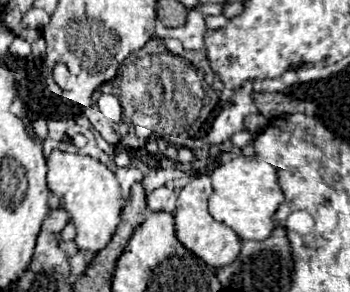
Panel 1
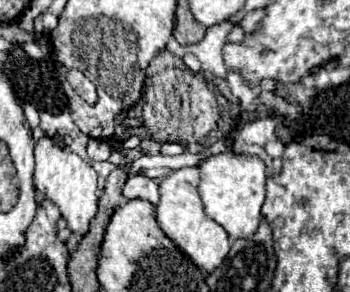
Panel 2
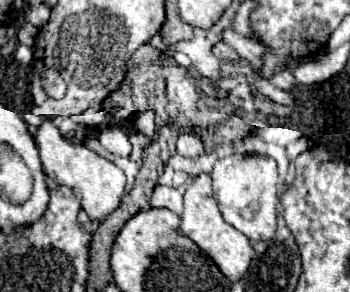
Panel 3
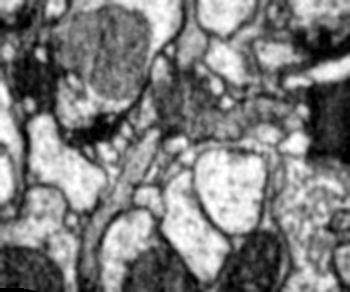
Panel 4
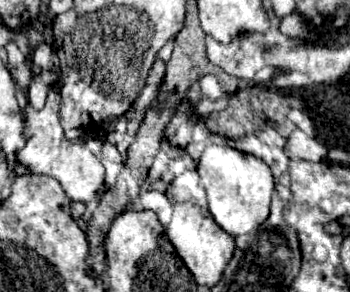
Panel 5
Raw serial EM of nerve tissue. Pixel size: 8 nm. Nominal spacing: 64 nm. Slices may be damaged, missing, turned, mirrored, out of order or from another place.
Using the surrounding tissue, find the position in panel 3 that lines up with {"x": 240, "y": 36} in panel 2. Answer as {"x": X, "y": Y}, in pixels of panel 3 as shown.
{"x": 225, "y": 29}

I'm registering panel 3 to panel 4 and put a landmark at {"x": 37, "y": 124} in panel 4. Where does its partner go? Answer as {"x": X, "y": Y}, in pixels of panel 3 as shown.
{"x": 42, "y": 125}

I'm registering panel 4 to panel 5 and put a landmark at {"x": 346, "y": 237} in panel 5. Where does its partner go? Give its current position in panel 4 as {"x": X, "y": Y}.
{"x": 341, "y": 239}

